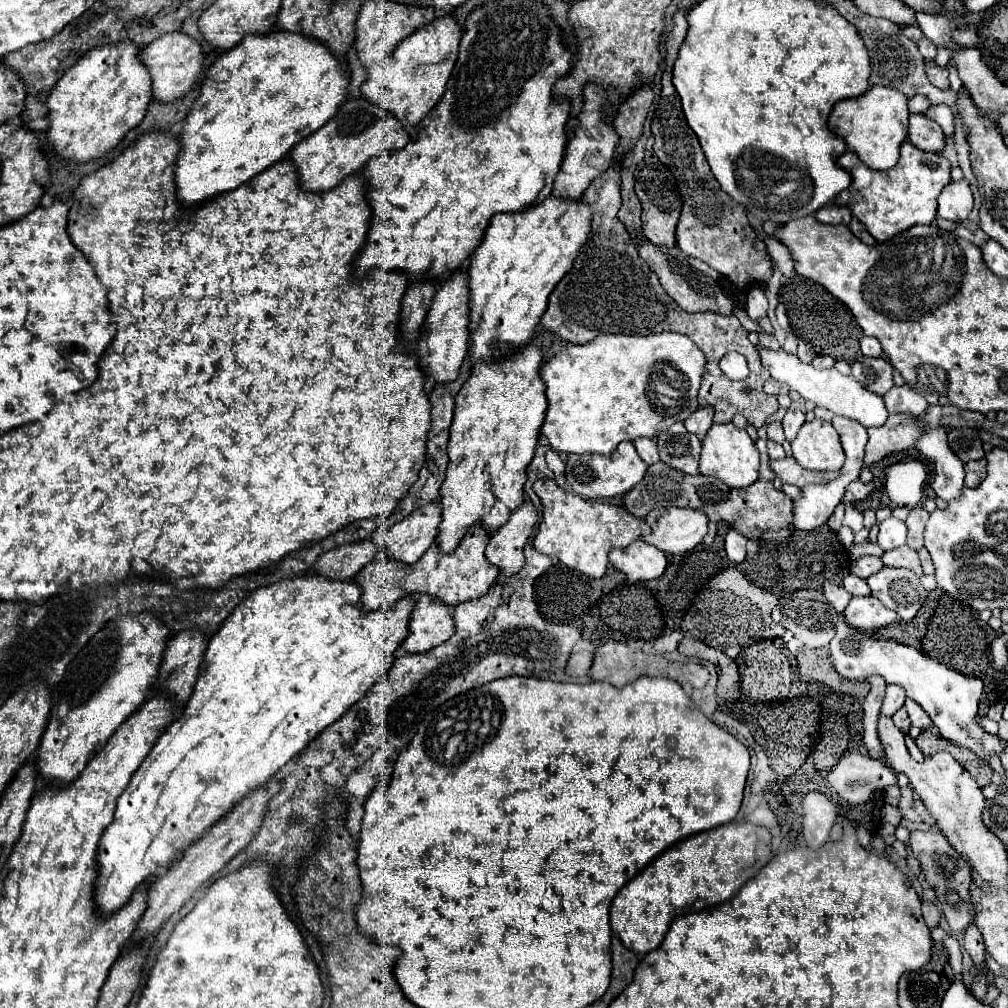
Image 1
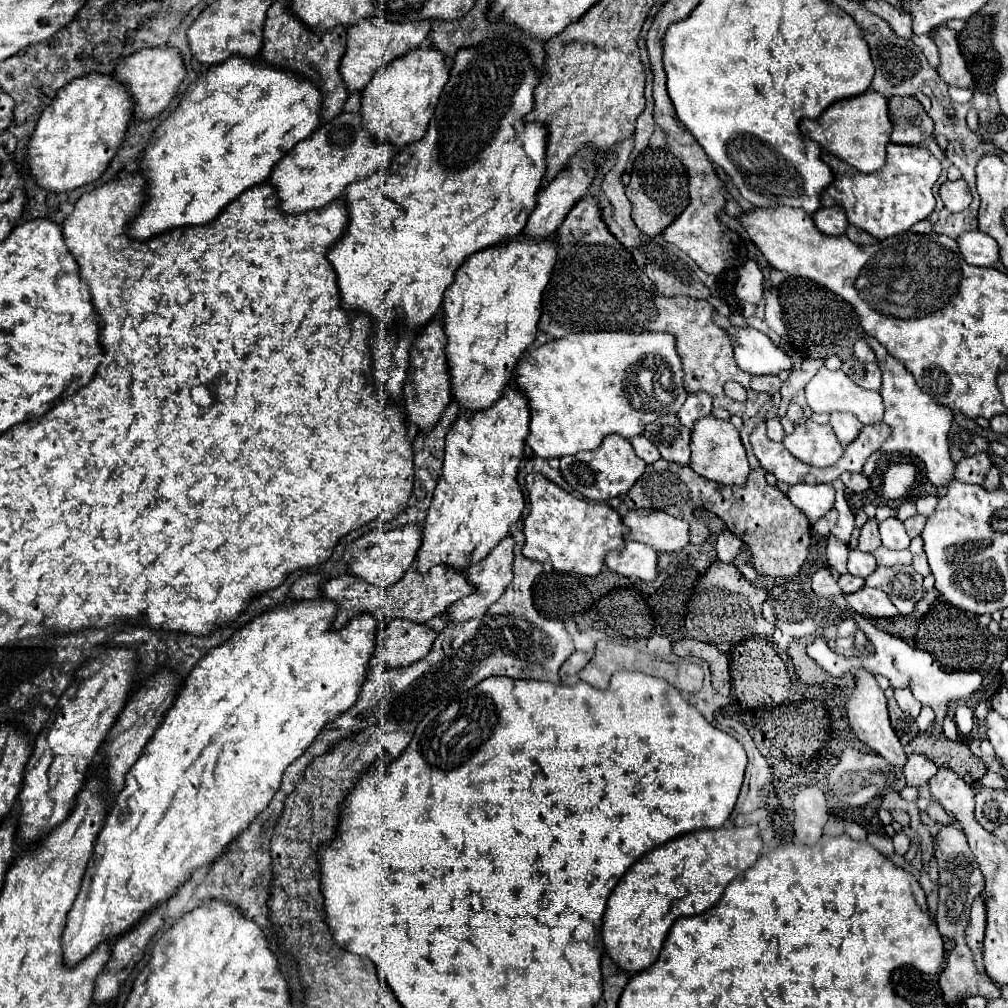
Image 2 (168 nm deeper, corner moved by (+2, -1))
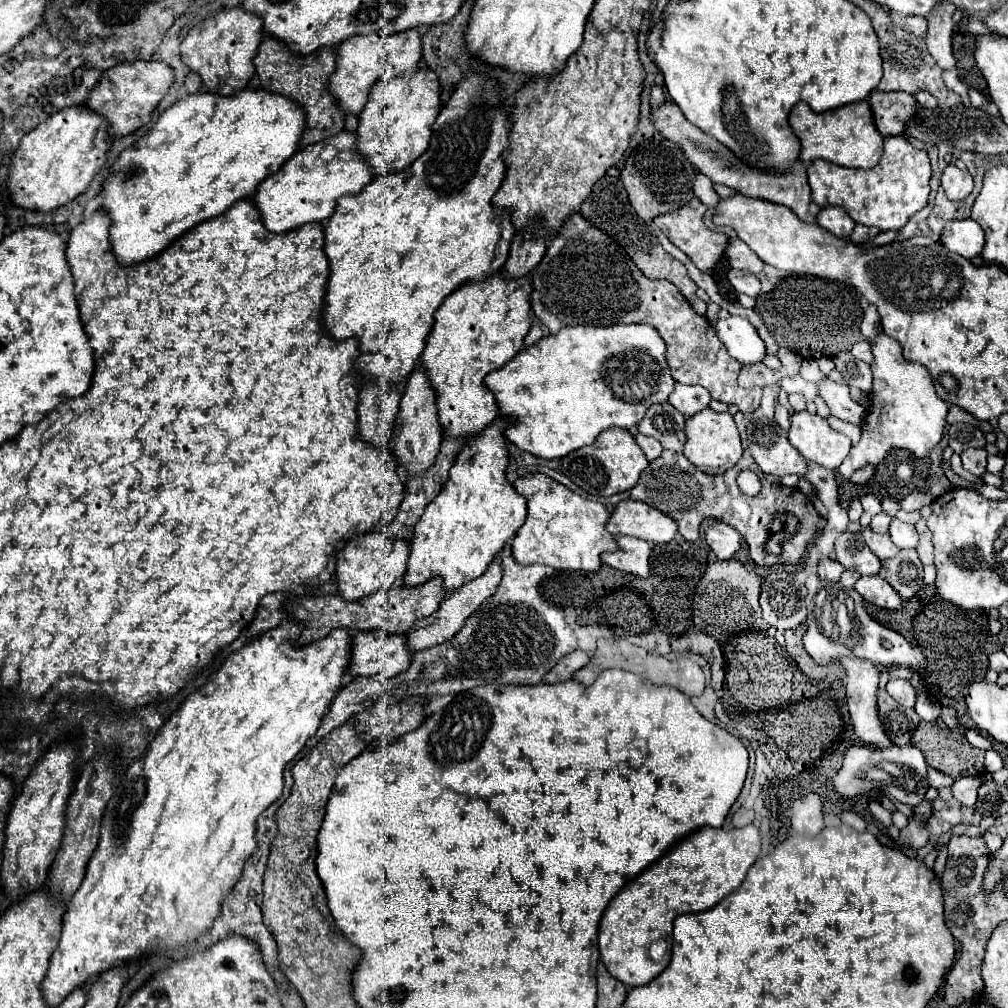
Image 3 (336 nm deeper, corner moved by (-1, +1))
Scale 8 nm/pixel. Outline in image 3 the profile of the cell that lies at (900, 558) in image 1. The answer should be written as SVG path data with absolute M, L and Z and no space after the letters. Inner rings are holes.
M864 528L862 530L862 538L866 540L868 548L880 558L880 560L886 560L886 558L894 558L894 554L900 552L898 546L892 544L890 536L882 536L882 534L874 534L870 528Z

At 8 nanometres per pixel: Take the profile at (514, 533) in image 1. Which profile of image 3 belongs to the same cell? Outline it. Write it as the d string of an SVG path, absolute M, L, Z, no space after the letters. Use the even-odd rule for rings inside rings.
M494 558L488 566L488 570L480 576L480 578L474 578L466 584L462 584L462 588L458 588L456 592L448 594L444 598L444 602L440 604L438 612L434 612L432 616L428 618L422 618L418 622L414 622L414 626L406 632L408 636L408 644L412 650L424 650L424 648L430 648L430 646L436 646L436 644L442 644L446 640L450 640L466 622L466 618L470 614L474 614L474 610L478 610L478 606L490 598L490 594L494 594L494 590L498 590L498 582L502 580L502 562L498 562L498 558Z

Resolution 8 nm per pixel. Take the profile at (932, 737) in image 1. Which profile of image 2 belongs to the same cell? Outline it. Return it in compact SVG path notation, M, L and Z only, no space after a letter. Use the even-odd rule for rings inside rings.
M936 723L918 734L904 749L906 754L927 756L937 768L949 768L973 784L987 772L983 760L975 756L967 744L945 738L941 726Z

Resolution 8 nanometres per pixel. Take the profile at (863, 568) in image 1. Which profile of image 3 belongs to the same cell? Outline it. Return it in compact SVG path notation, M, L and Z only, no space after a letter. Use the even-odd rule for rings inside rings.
M844 532L836 540L836 558L846 570L856 570L868 576L880 572L880 558L866 546L860 534Z

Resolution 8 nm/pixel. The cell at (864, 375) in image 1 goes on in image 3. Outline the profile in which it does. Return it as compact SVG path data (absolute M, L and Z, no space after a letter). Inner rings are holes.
M840 352L838 356L834 356L834 364L836 364L836 370L848 382L848 386L858 388L862 392L870 392L872 390L870 364L866 364L862 360L856 360L850 352Z

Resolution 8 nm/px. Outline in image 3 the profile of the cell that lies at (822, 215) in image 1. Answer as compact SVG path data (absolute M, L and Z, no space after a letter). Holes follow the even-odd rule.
M826 206L820 210L820 214L816 216L816 222L832 232L834 236L838 238L848 238L856 226L856 222L846 214L844 208L838 208L838 206Z

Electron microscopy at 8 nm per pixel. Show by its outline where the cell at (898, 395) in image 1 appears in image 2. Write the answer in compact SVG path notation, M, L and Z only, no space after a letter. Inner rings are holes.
M887 356L883 362L877 360L877 364L883 374L883 384L879 388L879 394L883 396L883 406L885 406L883 422L889 424L891 434L883 442L883 446L865 462L863 474L866 476L872 474L875 464L877 464L877 458L887 452L908 452L915 454L923 462L923 466L927 470L927 478L933 486L949 484L953 480L953 472L955 472L955 464L949 458L949 444L947 444L947 434L951 428L953 412L947 406L937 404L931 396L927 396L917 386L911 372L907 372L907 368L897 358Z

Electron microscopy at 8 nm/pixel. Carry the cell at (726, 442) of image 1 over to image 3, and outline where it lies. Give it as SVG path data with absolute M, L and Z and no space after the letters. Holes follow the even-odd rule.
M704 408L702 412L690 416L686 420L686 446L684 446L684 456L702 472L708 474L724 474L726 470L734 468L738 460L742 458L742 444L740 444L740 434L736 428L736 422L730 412L714 412L712 408Z

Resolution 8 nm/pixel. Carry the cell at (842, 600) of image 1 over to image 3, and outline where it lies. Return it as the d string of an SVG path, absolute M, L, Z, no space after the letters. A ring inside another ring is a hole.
M830 558L818 562L818 576L822 582L838 582L844 570L836 560Z

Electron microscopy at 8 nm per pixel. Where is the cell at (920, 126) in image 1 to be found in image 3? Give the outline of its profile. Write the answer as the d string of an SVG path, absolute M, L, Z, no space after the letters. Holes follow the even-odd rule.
M874 90L868 100L882 136L904 136L906 126L912 122L918 110L916 98L906 92Z

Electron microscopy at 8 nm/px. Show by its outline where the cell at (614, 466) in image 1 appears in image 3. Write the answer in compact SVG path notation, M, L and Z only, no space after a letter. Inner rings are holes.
M608 428L598 436L594 444L564 456L560 470L586 494L612 496L612 494L630 490L638 482L640 472L646 466L648 466L648 460L642 454L642 448L636 444L632 434L624 428Z

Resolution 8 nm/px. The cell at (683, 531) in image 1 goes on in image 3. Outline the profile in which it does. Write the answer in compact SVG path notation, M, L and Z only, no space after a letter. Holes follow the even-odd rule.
M622 500L606 528L612 536L636 536L650 544L666 544L678 534L678 524L670 516L636 500Z

